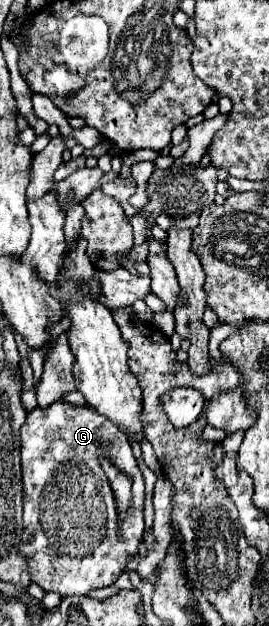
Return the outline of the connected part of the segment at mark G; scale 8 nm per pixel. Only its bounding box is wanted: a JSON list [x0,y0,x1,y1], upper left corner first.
[19,402,145,596]

